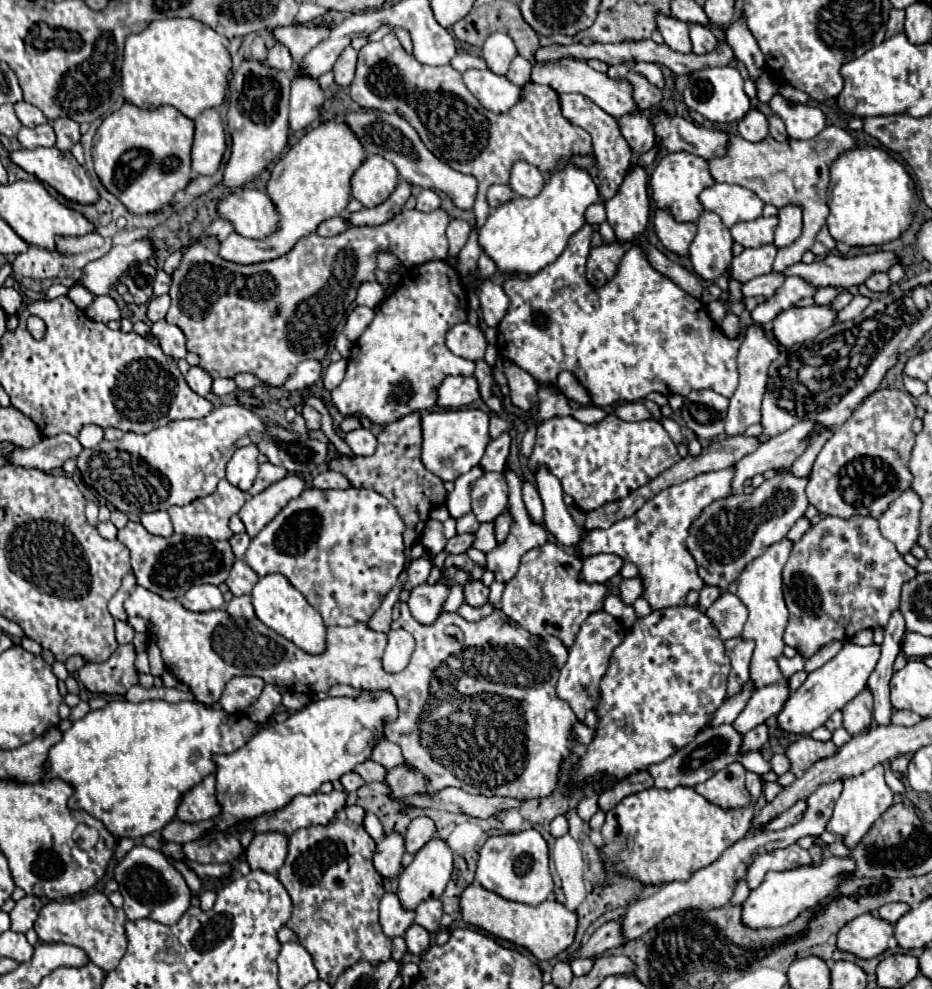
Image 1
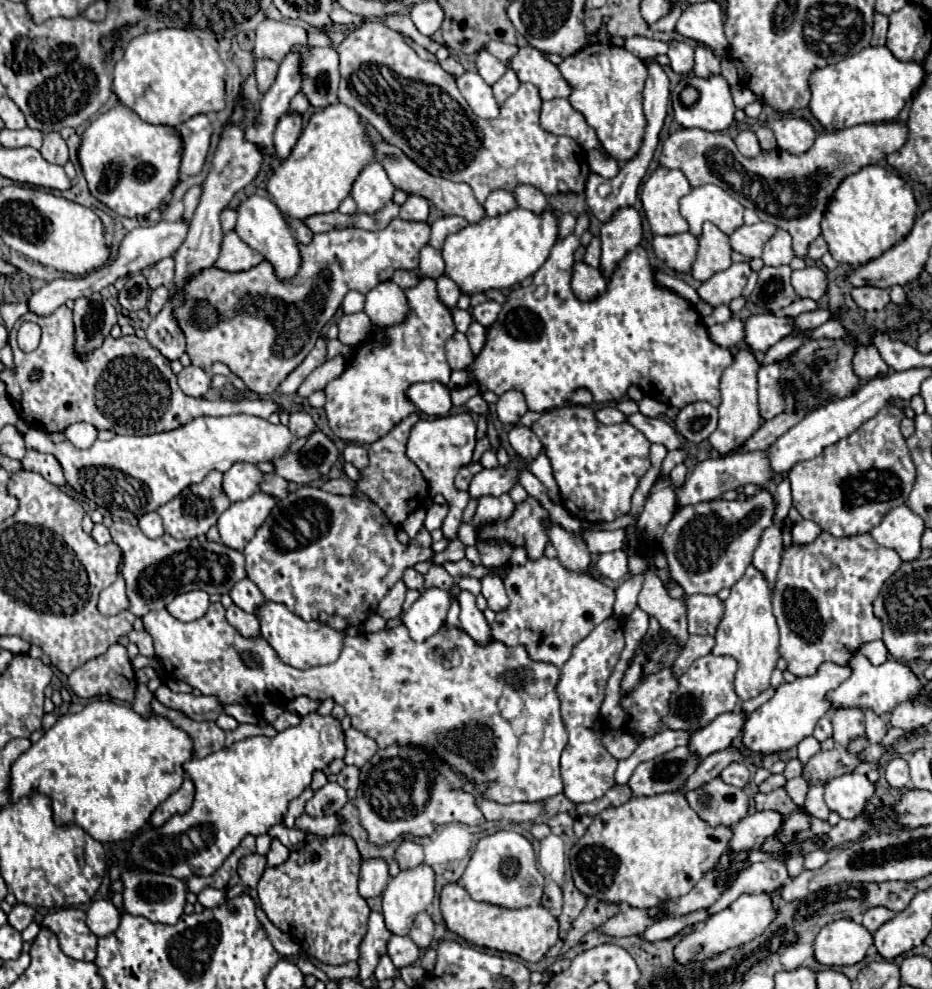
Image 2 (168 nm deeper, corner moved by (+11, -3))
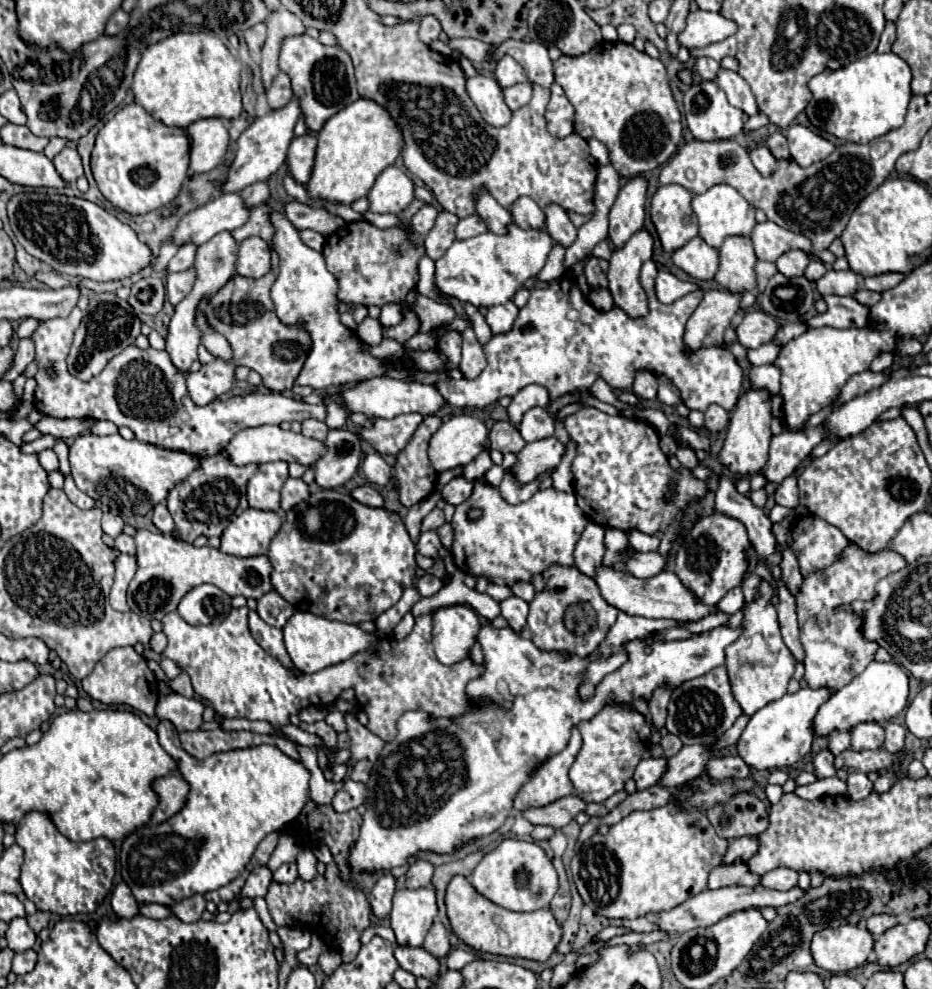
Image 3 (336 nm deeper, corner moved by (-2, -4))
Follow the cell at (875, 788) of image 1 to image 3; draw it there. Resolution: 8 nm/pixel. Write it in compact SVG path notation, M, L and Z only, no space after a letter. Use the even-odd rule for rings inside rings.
M891 774L879 776L879 778L877 778L877 782L873 782L873 792L883 794L883 792L887 792L887 790L889 790L893 784L895 784L895 778L893 778Z

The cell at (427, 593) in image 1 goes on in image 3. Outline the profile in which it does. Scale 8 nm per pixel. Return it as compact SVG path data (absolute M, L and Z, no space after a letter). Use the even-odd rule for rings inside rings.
M465 604L437 608L433 612L433 648L443 664L453 664L469 656L481 628L477 614Z

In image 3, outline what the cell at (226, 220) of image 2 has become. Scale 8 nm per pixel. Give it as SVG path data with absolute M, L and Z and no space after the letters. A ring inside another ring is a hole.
M265 182L251 184L251 186L247 186L245 190L241 190L239 194L241 194L241 198L243 198L243 202L245 202L245 206L247 206L249 210L259 208L259 206L267 204L267 200L269 200L269 188L267 188Z

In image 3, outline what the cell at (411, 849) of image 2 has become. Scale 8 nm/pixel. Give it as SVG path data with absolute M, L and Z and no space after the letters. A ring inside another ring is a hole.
M415 860L415 862L409 866L405 886L407 886L407 888L429 886L429 884L431 884L431 878L433 878L433 870L435 870L435 866L433 866L431 862L427 862L427 860Z

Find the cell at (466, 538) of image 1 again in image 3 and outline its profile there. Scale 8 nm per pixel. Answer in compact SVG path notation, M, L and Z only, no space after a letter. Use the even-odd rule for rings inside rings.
M319 490L305 502L293 506L267 550L267 558L273 566L271 584L281 598L285 598L295 610L305 610L323 618L327 616L329 620L345 624L375 620L379 614L395 606L403 590L413 586L417 572L415 554L415 542L409 538L399 514L387 508L365 506L343 490Z

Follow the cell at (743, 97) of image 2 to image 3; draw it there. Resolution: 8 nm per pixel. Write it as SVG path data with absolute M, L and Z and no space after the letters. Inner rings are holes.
M719 68L717 72L717 78L713 80L717 86L721 86L729 98L729 102L737 108L741 108L747 116L753 116L759 112L757 108L757 102L755 102L755 96L749 88L749 84L737 74L737 72L731 72L731 70L725 70L725 68Z

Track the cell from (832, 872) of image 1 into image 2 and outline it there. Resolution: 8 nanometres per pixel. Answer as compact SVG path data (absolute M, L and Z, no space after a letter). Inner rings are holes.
M756 893L756 895L740 895L728 909L724 909L722 913L712 915L702 929L694 929L692 933L684 935L678 945L674 947L674 963L686 967L692 963L700 963L706 959L712 959L728 949L740 947L748 941L752 941L754 937L758 937L760 933L764 933L764 929L774 921L776 911L772 909L772 901L766 893Z

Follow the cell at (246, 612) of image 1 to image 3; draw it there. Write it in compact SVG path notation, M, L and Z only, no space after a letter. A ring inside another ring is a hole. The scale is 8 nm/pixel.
M251 610L251 612L249 612L249 630L251 630L255 642L257 642L267 654L279 658L285 666L293 668L291 658L289 658L289 654L287 654L287 650L285 650L285 646L283 646L283 638L281 638L281 630L279 630L279 628L269 626L267 622L263 622L263 620L259 618L259 614L257 614L255 610Z

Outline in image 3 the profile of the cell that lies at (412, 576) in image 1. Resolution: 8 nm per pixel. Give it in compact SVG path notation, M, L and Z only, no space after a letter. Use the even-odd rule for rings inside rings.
M425 574L425 576L421 576L419 580L417 580L417 590L421 592L421 596L433 596L433 594L437 594L441 588L443 588L443 580L439 580L437 576L433 576L433 574Z

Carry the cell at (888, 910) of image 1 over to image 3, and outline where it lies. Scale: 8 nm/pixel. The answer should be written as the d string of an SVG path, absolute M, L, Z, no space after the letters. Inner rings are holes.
M875 914L867 920L867 930L877 938L895 924L897 924L897 916L893 916L893 914Z

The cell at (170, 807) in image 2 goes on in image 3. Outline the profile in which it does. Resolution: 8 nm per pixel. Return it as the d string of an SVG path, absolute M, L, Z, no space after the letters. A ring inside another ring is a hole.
M171 774L167 778L159 778L153 782L153 790L159 794L159 806L155 808L151 822L161 824L173 818L187 802L189 782L181 774Z

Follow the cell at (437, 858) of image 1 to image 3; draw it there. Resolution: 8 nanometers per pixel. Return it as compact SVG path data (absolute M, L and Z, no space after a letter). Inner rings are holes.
M425 886L421 890L401 888L395 892L389 918L399 944L421 946L435 916L437 896L433 886Z

